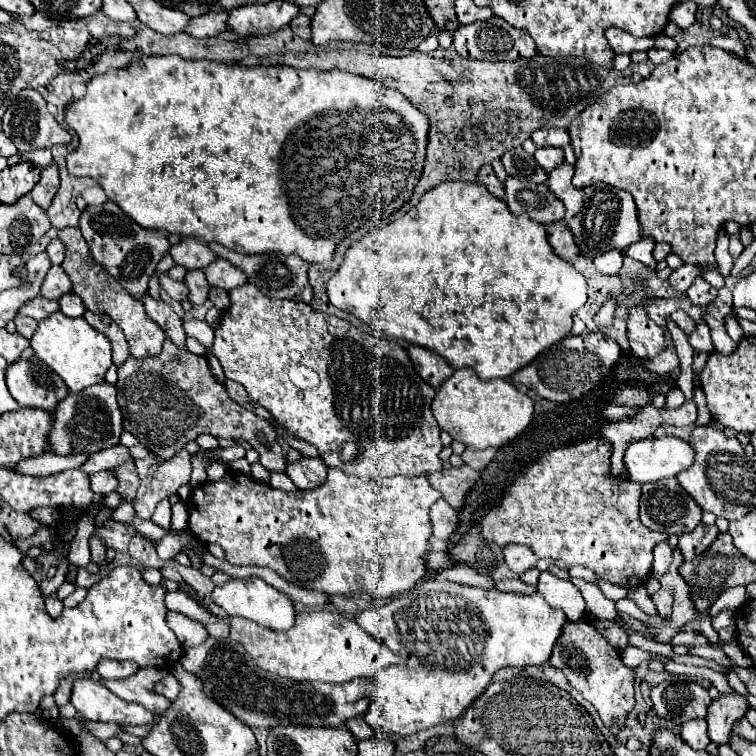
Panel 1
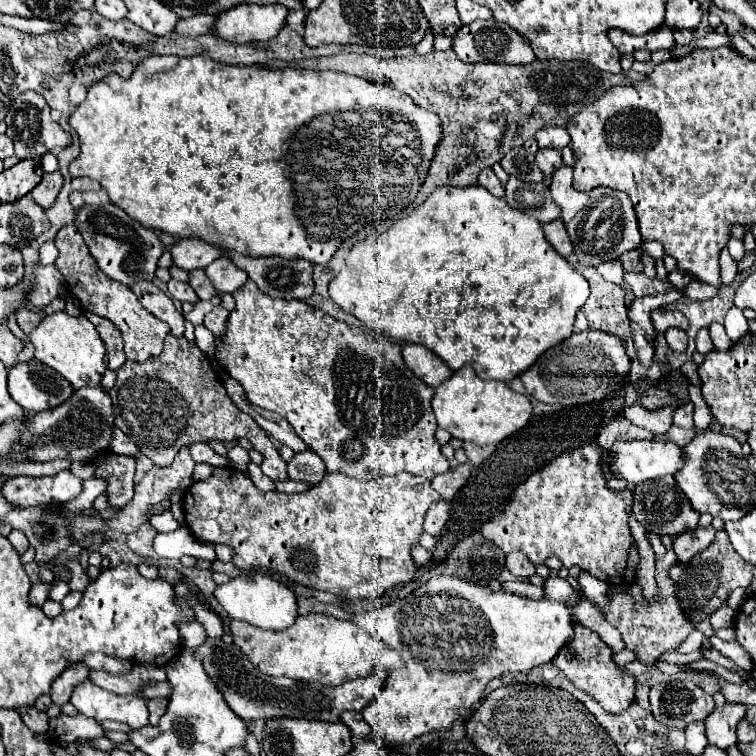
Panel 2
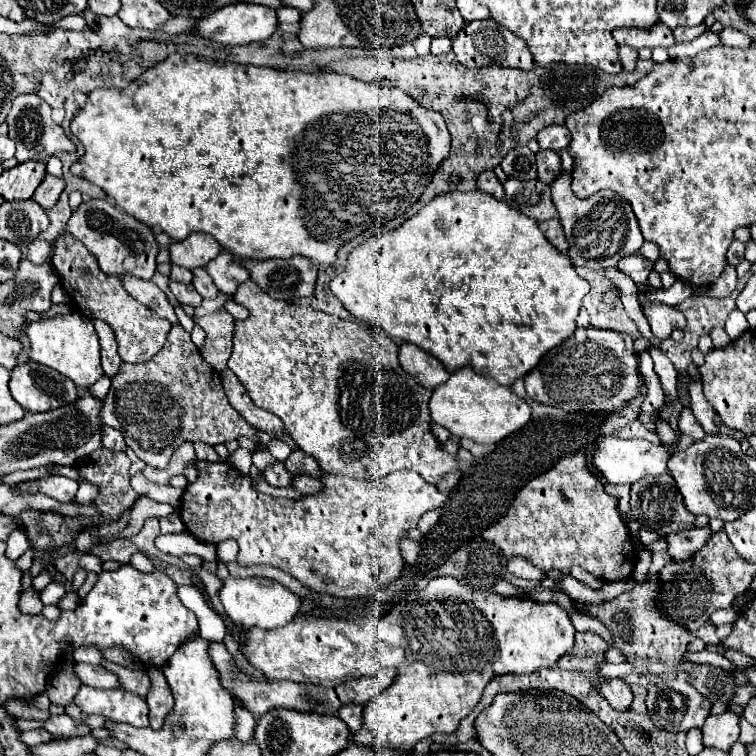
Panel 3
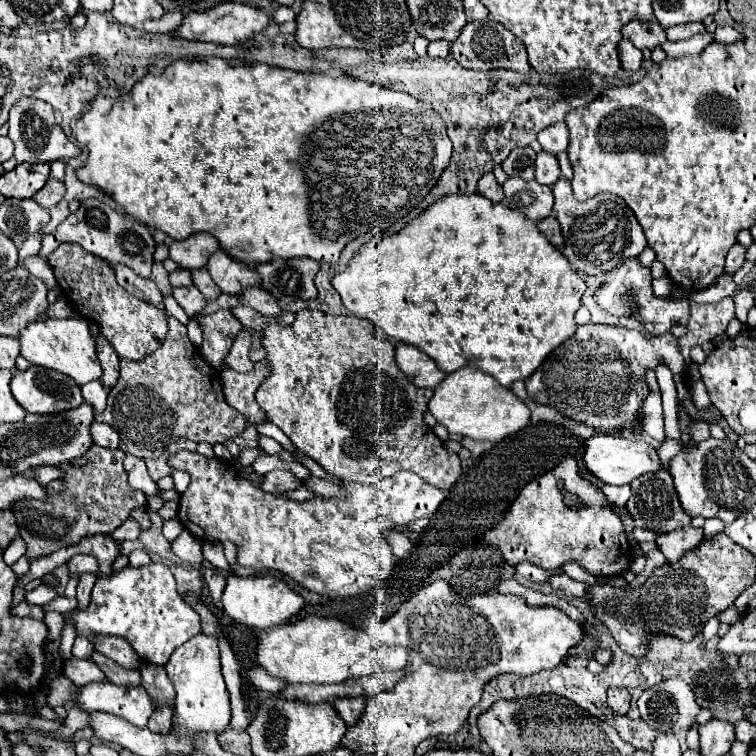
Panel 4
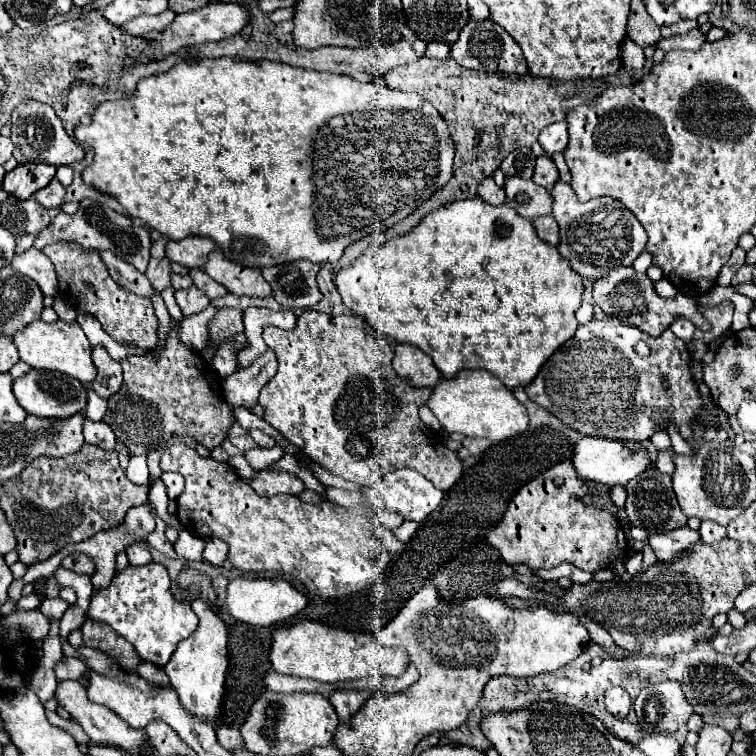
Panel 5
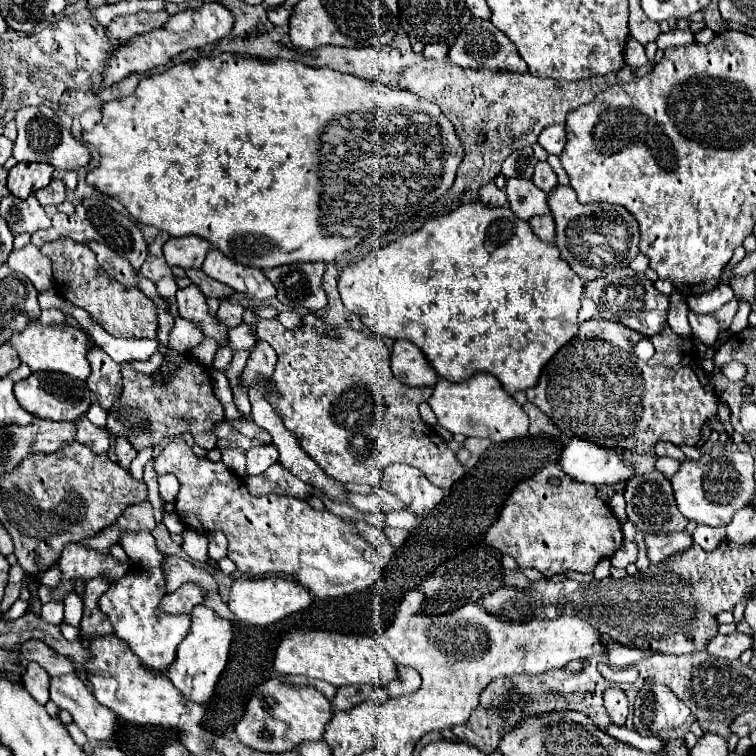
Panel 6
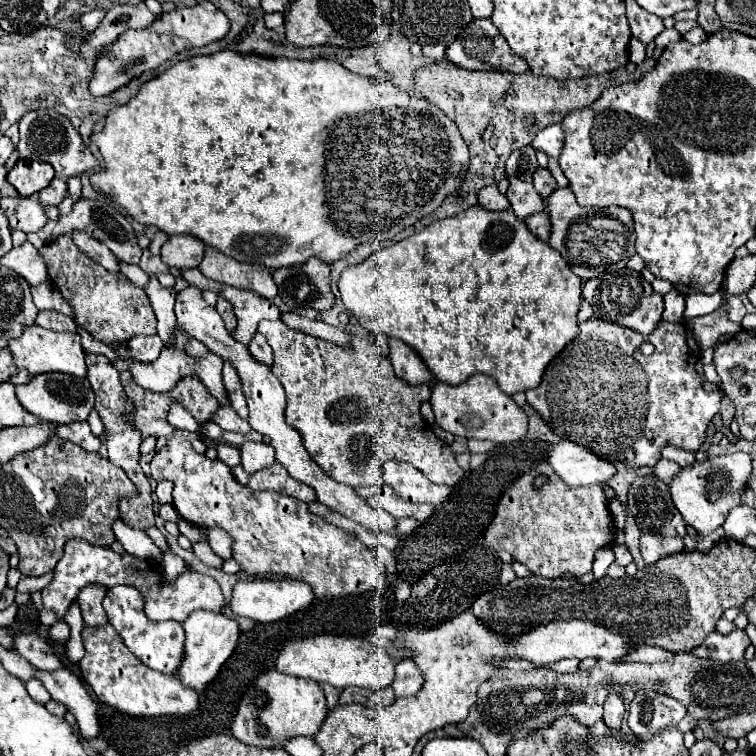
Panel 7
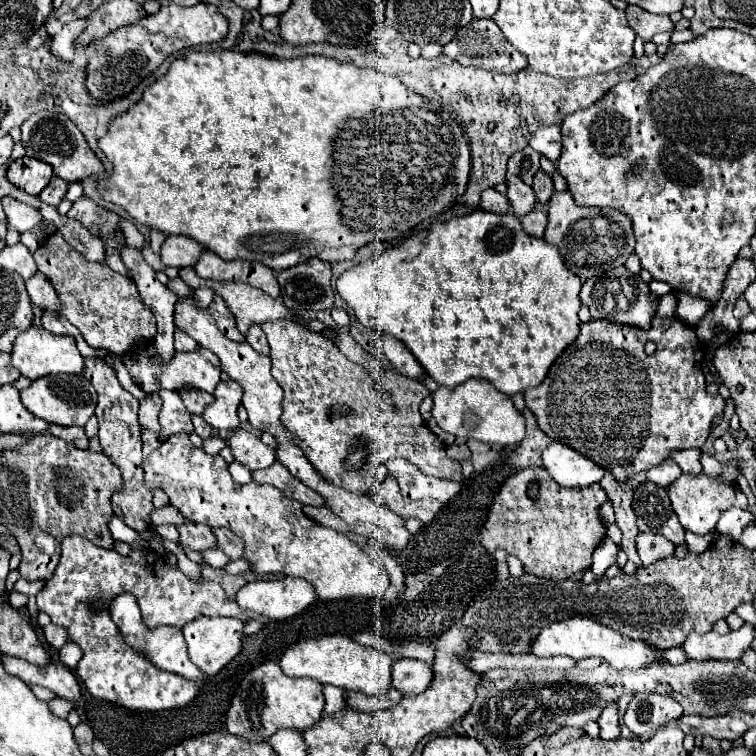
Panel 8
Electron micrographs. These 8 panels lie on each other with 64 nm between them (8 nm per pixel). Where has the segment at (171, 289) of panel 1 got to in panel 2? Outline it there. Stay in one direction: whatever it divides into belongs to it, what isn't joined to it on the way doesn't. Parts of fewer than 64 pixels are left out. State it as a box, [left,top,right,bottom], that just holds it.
[168,280,198,302]

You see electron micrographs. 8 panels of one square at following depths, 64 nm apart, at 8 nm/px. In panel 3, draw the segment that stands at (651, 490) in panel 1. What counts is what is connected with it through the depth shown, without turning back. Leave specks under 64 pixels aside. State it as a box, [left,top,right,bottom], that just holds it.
[630,474,696,536]

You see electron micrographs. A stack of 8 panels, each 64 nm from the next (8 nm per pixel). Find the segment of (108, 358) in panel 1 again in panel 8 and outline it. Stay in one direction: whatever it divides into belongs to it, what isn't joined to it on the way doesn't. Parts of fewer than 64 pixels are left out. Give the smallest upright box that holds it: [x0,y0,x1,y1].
[12,326,84,380]

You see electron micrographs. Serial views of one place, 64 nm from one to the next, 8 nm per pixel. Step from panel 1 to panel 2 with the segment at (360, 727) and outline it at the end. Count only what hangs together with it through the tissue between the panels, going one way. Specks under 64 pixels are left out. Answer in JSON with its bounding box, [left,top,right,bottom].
[340,712,370,738]

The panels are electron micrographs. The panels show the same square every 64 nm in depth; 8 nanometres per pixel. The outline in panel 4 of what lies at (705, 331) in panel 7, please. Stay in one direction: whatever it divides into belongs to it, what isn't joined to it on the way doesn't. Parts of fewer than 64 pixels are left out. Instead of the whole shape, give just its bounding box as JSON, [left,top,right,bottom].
[596,256,690,336]

